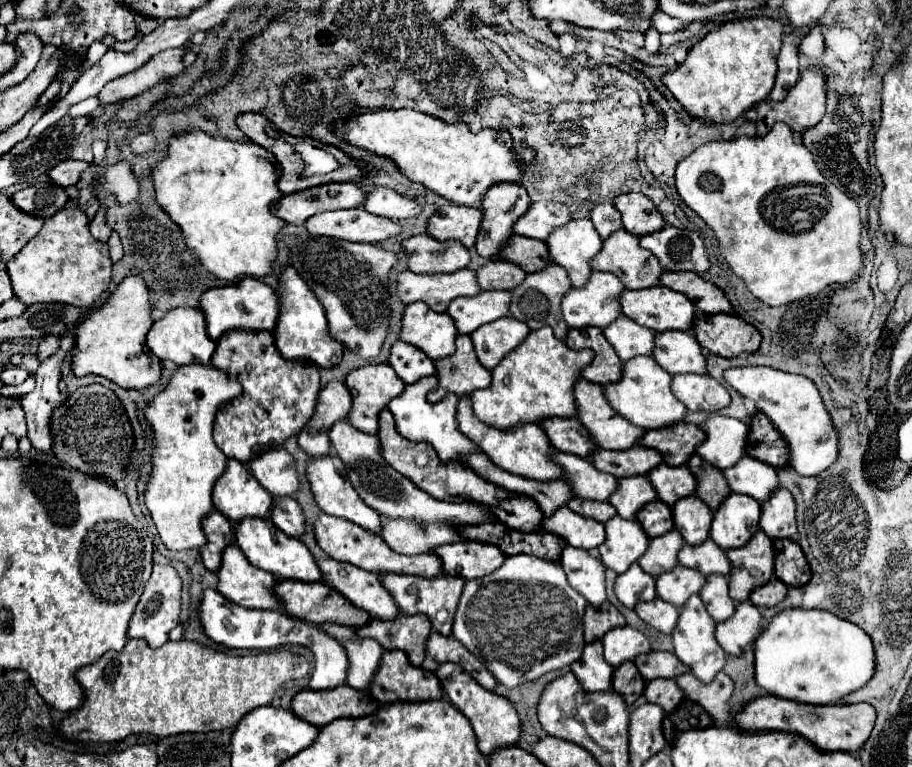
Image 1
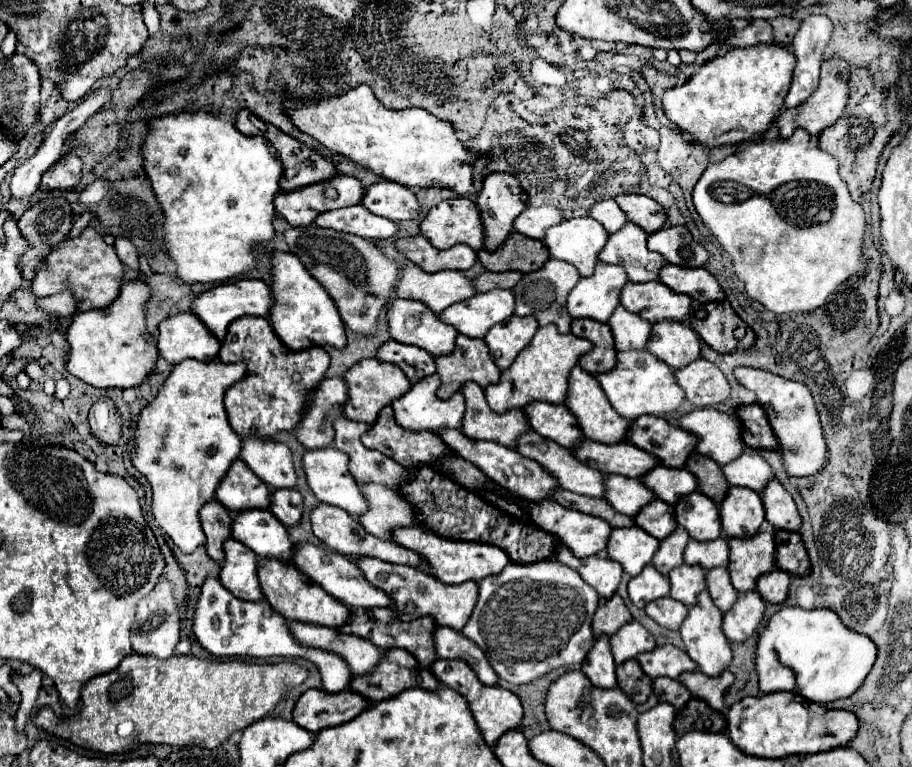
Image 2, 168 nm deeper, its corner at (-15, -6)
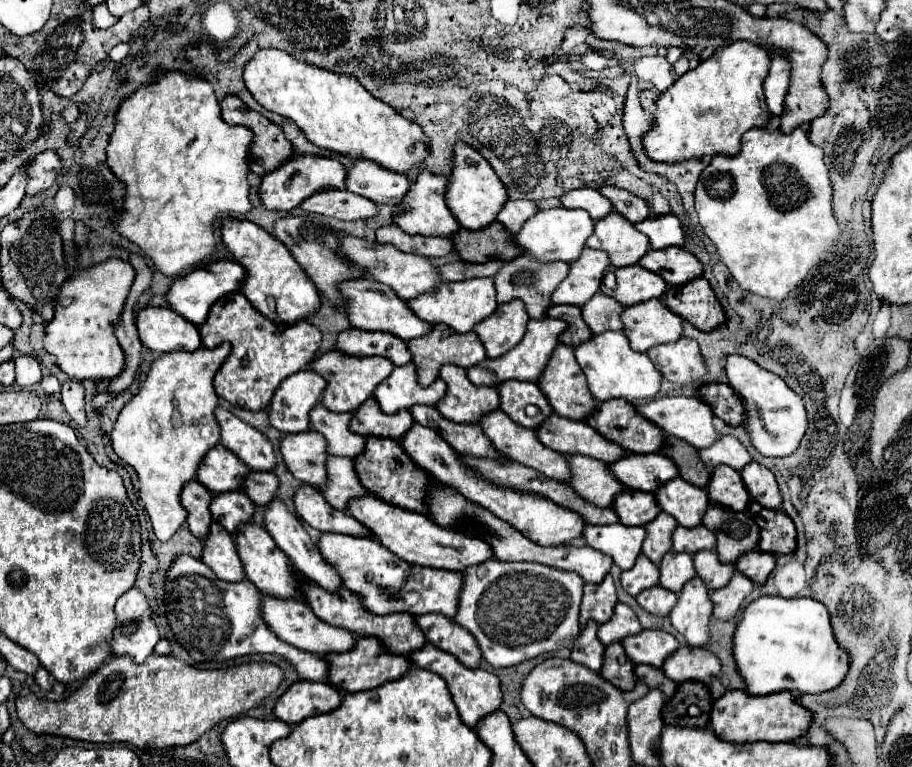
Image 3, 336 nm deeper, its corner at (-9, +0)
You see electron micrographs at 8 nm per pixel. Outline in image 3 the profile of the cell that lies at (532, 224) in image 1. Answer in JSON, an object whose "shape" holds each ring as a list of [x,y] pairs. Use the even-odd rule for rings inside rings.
{"shape":[[[506,200],[506,204],[502,206],[502,210],[498,212],[496,220],[510,232],[510,234],[516,234],[522,224],[534,216],[538,212],[536,204],[530,202],[530,200]]]}

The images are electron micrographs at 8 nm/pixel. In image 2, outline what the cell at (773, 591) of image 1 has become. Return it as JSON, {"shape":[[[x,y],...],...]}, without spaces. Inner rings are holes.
{"shape":[[[772,570],[766,576],[760,576],[756,590],[770,604],[782,604],[790,592],[790,576],[782,570]]]}

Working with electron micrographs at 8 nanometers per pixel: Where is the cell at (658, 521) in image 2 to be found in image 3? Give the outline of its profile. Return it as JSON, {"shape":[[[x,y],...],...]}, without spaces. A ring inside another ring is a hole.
{"shape":[[[622,490],[614,500],[614,510],[618,510],[618,518],[622,524],[630,526],[646,526],[660,512],[654,494],[640,490]]]}

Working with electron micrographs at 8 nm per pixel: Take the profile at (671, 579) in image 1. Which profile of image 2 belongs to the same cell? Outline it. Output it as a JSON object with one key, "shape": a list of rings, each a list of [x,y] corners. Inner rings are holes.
{"shape":[[[682,564],[680,568],[670,570],[668,578],[670,578],[670,586],[672,586],[670,598],[674,598],[686,606],[694,606],[696,596],[700,594],[700,590],[706,588],[706,572],[700,566]]]}

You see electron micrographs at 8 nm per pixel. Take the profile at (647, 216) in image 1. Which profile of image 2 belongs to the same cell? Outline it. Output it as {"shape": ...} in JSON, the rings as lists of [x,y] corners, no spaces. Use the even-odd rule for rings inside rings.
{"shape":[[[622,194],[614,198],[616,204],[624,210],[630,222],[640,226],[646,234],[652,234],[666,224],[666,210],[652,200],[650,196],[640,196],[640,194]]]}

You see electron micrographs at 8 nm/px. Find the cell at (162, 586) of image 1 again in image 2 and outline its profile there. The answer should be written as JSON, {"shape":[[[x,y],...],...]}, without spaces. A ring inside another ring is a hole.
{"shape":[[[162,578],[156,588],[138,602],[136,610],[136,622],[132,626],[132,648],[138,654],[146,656],[156,656],[156,658],[170,658],[174,654],[176,644],[180,642],[180,608],[176,604],[174,592],[172,592],[172,582]]]}

